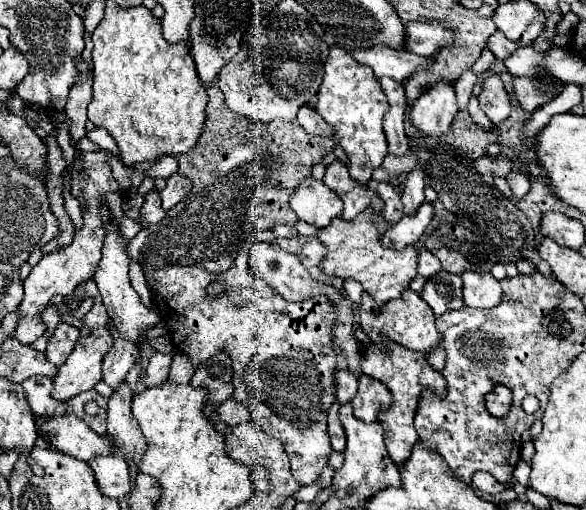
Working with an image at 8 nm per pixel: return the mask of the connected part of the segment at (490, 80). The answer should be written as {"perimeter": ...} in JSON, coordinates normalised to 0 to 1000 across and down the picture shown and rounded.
{"perimeter":[[[848,143],[834,147],[824,163],[824,178],[817,186],[817,202],[824,222],[848,245],[855,237],[862,237],[869,229],[872,218],[872,202],[869,202],[869,186],[852,155]]]}

